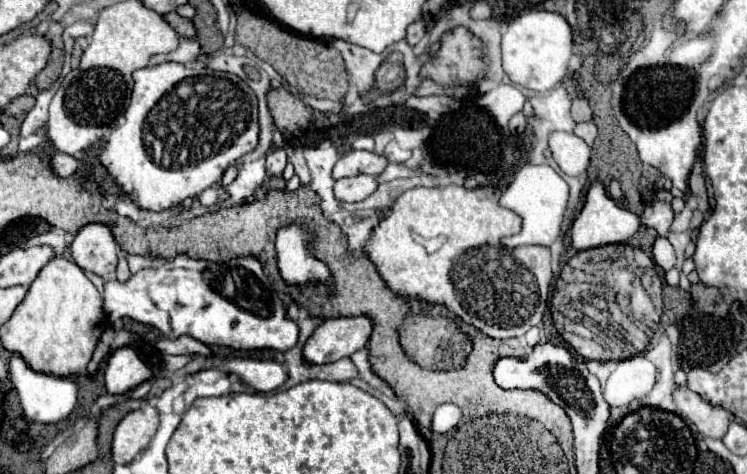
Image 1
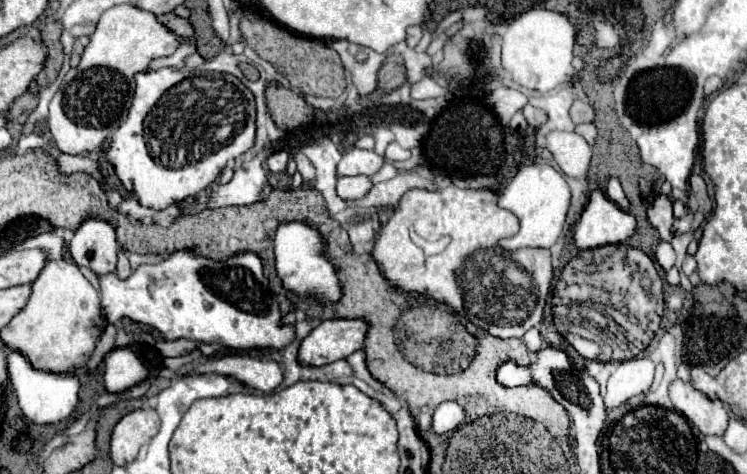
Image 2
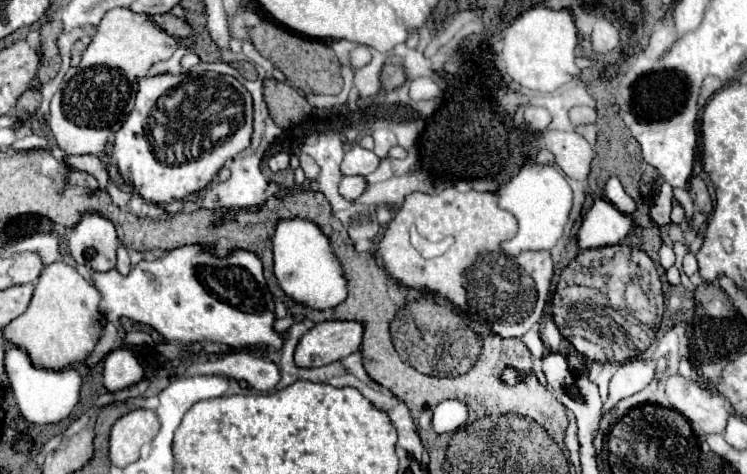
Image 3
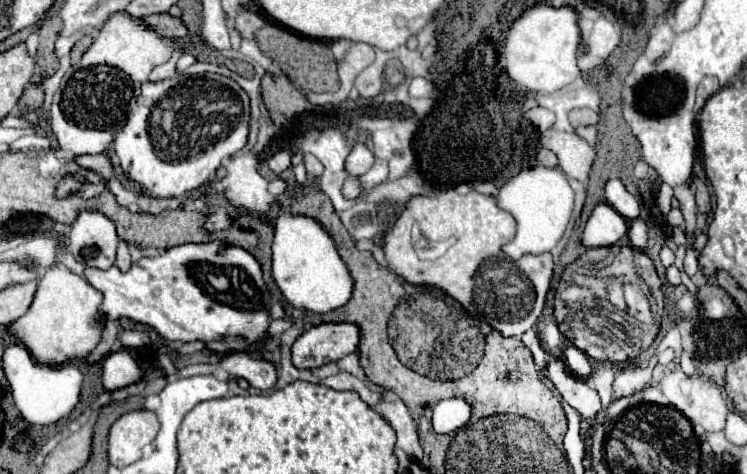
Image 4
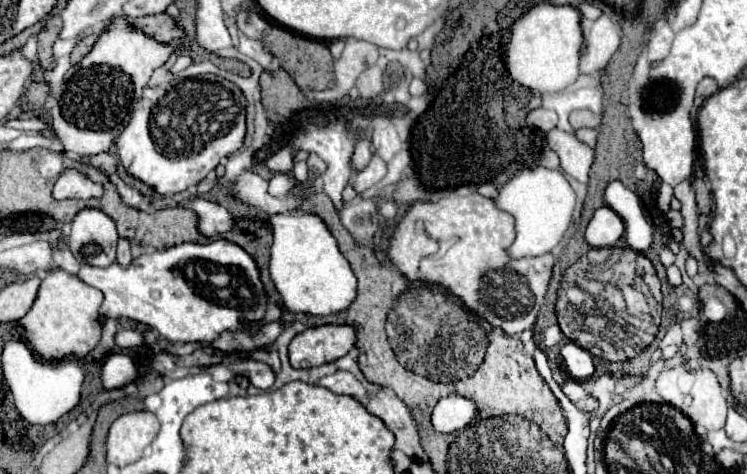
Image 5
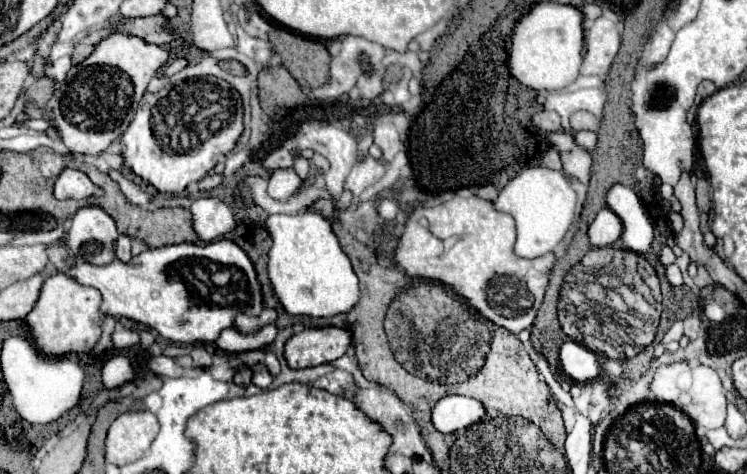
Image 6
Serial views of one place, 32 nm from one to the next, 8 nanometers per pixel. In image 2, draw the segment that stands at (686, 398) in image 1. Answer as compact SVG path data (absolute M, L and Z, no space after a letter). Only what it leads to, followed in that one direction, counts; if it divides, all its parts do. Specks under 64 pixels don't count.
M674 378L670 382L668 394L676 412L680 412L688 423L692 422L699 433L720 436L720 430L722 434L726 432L730 410L722 400L708 398L706 394L696 390L690 382L684 382L680 378Z

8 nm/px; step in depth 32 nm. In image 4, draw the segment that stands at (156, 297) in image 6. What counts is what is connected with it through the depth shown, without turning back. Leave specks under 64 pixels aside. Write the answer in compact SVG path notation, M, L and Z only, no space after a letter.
M222 242L208 244L182 244L170 248L158 256L144 256L130 266L128 272L122 272L118 266L110 266L108 270L86 268L82 272L84 280L92 284L96 290L104 294L104 302L100 312L110 318L130 318L134 322L142 322L152 326L162 338L174 342L212 342L212 340L244 340L258 342L268 338L266 328L270 324L268 318L268 294L262 280L262 270L258 260L240 246L224 246L218 250Z

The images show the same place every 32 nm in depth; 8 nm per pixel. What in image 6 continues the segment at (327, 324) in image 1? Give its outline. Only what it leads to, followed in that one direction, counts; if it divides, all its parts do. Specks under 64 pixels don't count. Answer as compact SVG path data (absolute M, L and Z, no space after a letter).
M344 328L302 330L284 344L284 358L290 368L308 368L334 362L350 348L350 332Z

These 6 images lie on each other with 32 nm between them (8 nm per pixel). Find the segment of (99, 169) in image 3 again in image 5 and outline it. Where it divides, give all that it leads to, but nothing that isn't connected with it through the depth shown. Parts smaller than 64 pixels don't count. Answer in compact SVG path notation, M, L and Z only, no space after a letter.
M102 152L102 154L98 154L98 156L94 156L94 158L92 158L92 164L94 164L94 166L98 166L98 164L104 164L104 166L106 166L106 168L104 168L104 172L110 176L112 172L116 172L116 168L118 168L120 160L118 160L114 154Z

